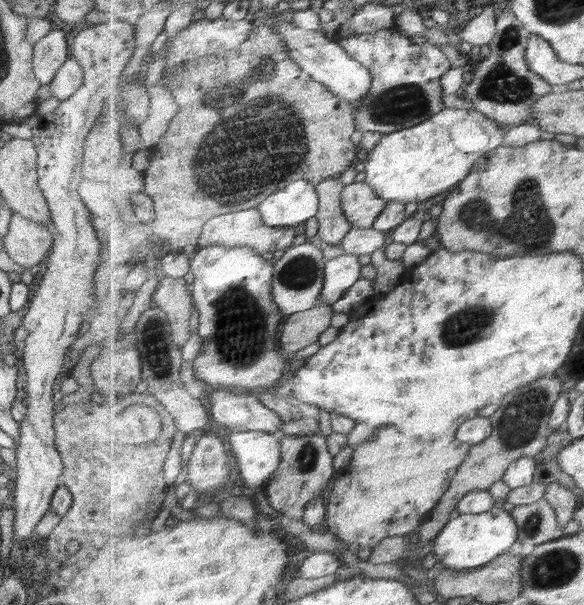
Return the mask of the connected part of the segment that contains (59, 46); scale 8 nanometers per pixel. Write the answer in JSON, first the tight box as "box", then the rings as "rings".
{"box":[32,28,71,86],"rings":[[[52,28],[33,45],[32,70],[40,84],[48,86],[69,57],[70,34],[71,30]]]}

